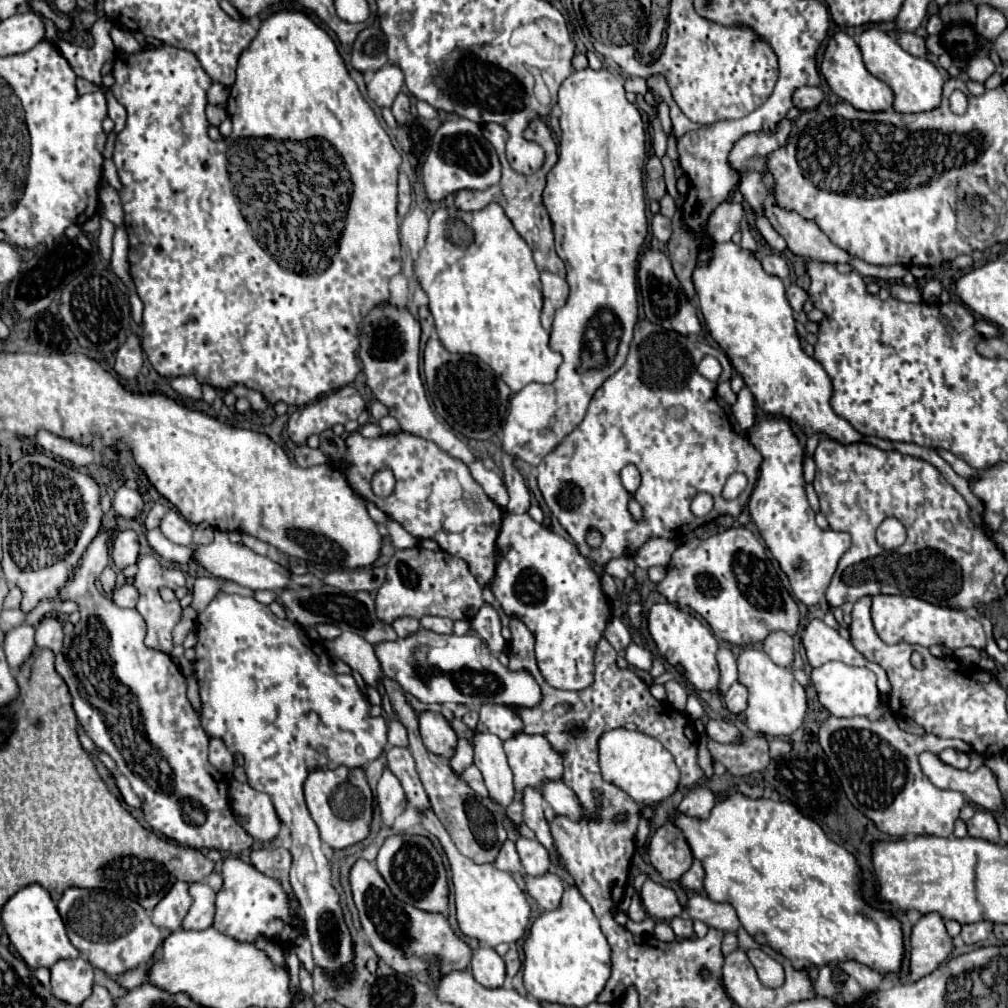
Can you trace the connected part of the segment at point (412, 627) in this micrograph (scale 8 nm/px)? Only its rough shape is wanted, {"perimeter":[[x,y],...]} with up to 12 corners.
{"perimeter":[[403,617],[393,623],[397,635],[409,637],[419,631],[417,619]]}

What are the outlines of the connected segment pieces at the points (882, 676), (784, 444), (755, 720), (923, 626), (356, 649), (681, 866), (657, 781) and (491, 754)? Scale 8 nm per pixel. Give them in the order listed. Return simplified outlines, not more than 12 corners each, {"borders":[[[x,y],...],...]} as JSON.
{"borders":[[[821,619],[807,623],[801,643],[811,667],[827,661],[869,667],[879,693],[891,691],[887,673],[869,663]],[[789,421],[749,431],[763,457],[749,497],[771,555],[807,607],[849,535],[817,527]],[[761,649],[737,657],[747,727],[789,737],[807,715],[805,689]],[[875,595],[877,635],[911,643],[985,649],[969,611],[915,597]],[[341,633],[325,641],[367,685],[377,685],[381,671],[375,647],[361,635]],[[671,821],[651,835],[649,863],[677,881],[693,863],[683,833]],[[648,735],[599,739],[605,781],[641,805],[679,785],[671,753]],[[475,731],[475,767],[489,797],[505,809],[513,801],[513,773],[503,741]]]}

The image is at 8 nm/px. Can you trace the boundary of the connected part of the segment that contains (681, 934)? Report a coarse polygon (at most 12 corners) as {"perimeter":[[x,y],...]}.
{"perimeter":[[675,917],[671,929],[677,939],[693,935],[693,921]]}

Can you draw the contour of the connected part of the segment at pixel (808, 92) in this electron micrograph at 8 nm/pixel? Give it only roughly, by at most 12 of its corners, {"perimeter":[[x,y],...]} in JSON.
{"perimeter":[[799,87],[793,105],[799,111],[815,109],[823,101],[819,87]]}

